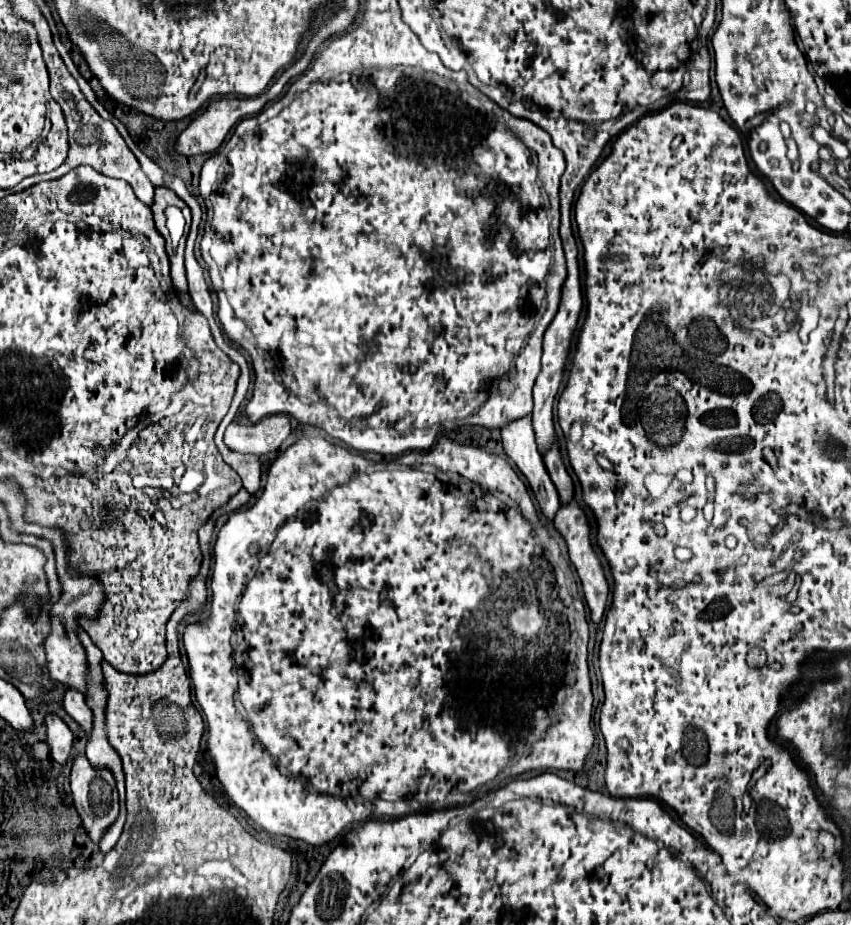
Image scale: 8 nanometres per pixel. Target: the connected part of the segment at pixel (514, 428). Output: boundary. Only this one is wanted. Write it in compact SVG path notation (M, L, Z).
M523 417L523 419L513 421L507 427L503 427L501 439L503 439L503 449L505 449L507 457L519 467L519 471L529 481L529 487L539 503L541 513L549 521L553 521L557 507L559 507L559 497L557 497L557 489L551 483L549 473L543 465L543 457L537 451L531 417Z

